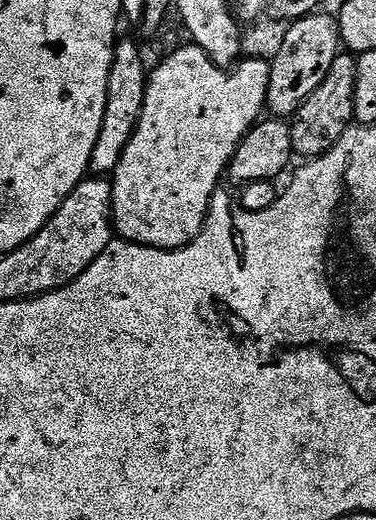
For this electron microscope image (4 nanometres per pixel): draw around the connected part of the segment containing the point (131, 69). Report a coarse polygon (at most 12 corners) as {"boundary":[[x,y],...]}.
{"boundary":[[114,45],[90,172],[109,177],[144,110],[148,64]]}

